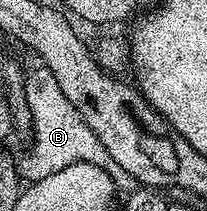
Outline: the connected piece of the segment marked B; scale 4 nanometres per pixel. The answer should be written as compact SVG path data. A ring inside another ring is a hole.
M37 65L33 72L30 70L26 74L25 96L31 109L33 148L26 153L25 160L23 158L20 160L19 170L22 180L38 183L43 177L51 177L51 173L59 173L59 169L67 169L67 165L90 163L99 165L99 169L103 169L107 177L111 177L113 186L118 192L132 193L138 190L139 184L135 181L135 177L131 177L131 173L127 173L127 169L122 169L115 162L115 157L111 157L111 153L103 149L103 141L99 141L99 137L91 133L91 125L87 125L87 121L83 121L75 105L71 105L71 101L63 97L59 81L55 81L53 74L44 65Z

